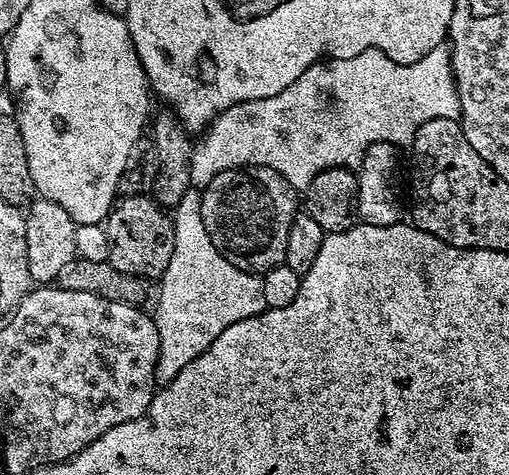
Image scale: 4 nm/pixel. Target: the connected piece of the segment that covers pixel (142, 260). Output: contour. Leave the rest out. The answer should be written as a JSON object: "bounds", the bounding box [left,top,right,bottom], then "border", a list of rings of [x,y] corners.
{"bounds":[103,194,175,280],"border":[[[129,194],[118,197],[109,209],[103,223],[105,246],[109,249],[107,260],[115,269],[124,274],[146,280],[160,279],[171,264],[171,252],[175,248],[175,232],[172,217],[152,197]]]}

